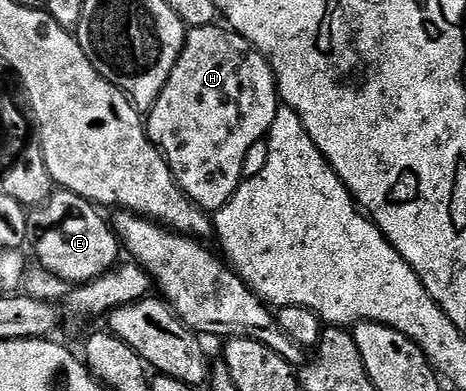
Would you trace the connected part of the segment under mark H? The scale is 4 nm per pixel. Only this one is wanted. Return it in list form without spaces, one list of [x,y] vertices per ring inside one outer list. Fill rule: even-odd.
[[[217,25],[194,26],[186,33],[179,60],[175,68],[171,68],[171,76],[163,92],[159,92],[159,100],[155,100],[153,109],[147,114],[150,140],[161,151],[182,192],[206,212],[223,208],[241,187],[243,160],[247,160],[251,144],[268,135],[279,105],[277,77],[269,67],[269,61],[242,34]]]

